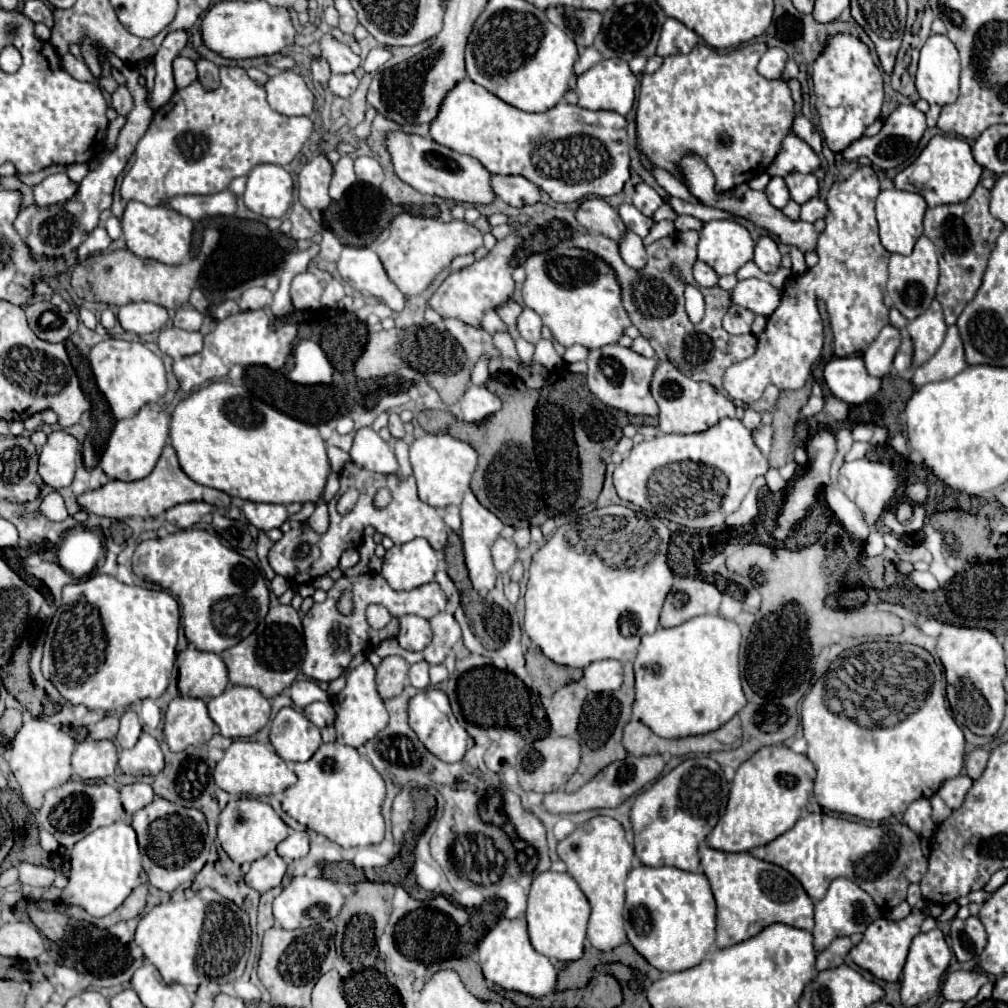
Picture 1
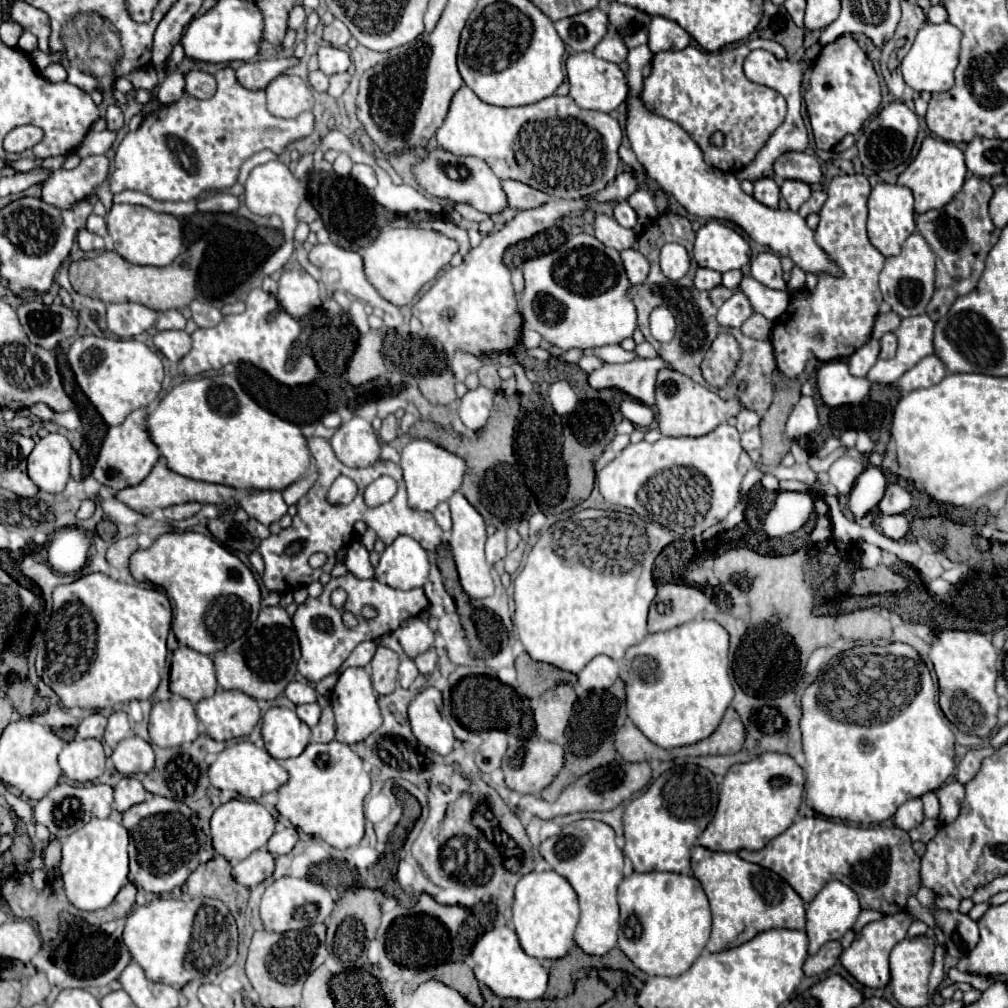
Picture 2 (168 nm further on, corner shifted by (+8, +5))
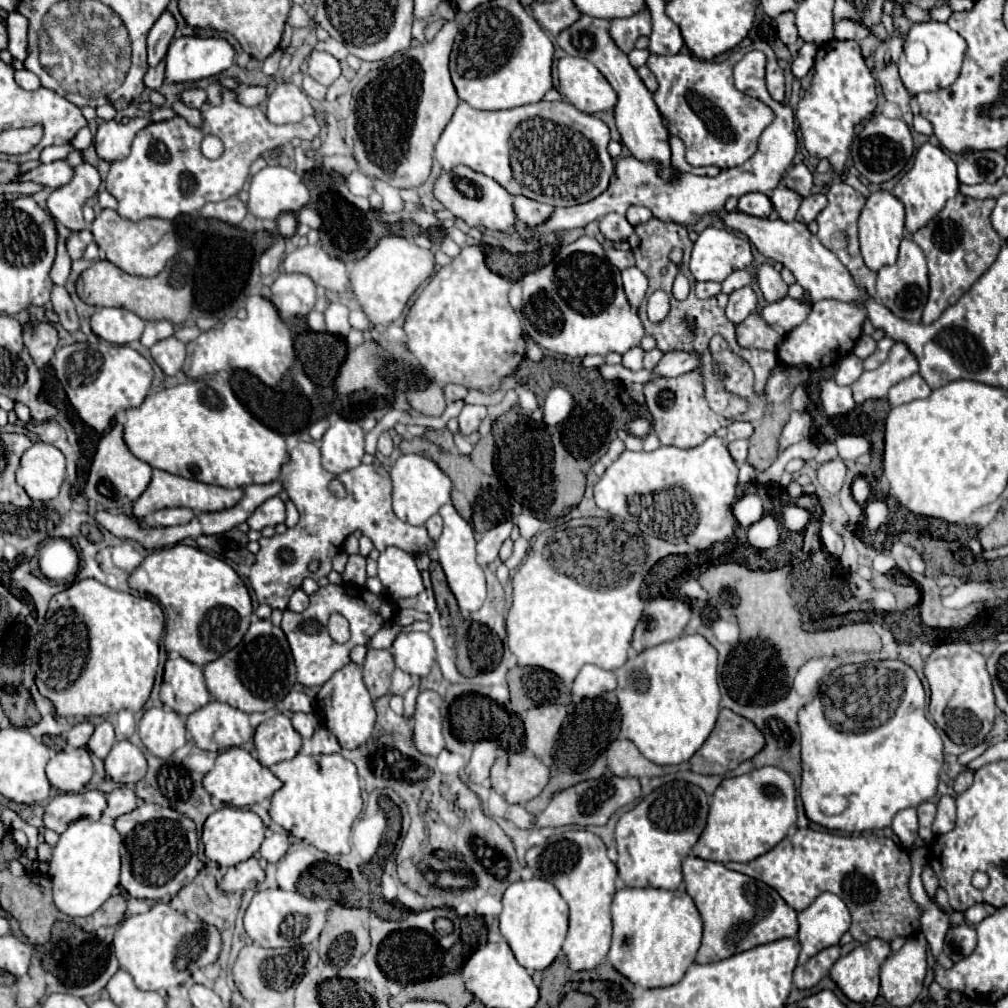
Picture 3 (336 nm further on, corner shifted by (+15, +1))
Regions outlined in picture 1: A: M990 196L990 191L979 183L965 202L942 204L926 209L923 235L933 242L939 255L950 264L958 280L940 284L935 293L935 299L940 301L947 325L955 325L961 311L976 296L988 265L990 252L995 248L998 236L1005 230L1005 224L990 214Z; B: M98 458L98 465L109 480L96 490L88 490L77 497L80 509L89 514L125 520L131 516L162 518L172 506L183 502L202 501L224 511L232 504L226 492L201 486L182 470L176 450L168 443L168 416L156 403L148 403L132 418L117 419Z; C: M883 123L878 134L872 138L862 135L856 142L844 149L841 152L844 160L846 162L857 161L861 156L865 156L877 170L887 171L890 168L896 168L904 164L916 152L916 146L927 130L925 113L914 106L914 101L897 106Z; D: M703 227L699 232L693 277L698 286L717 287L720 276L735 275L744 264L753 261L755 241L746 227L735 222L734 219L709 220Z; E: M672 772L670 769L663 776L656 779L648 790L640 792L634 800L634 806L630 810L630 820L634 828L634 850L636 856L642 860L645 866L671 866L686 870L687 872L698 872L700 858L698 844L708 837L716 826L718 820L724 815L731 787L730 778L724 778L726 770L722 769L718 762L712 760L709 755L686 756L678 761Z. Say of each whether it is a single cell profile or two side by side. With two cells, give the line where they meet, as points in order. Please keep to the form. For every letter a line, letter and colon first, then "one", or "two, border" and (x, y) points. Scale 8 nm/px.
A: one
B: two, border (167, 442), (163, 446), (161, 454), (152, 469), (144, 477), (129, 481), (109, 479)
C: one
D: two, border (697, 259), (704, 261), (719, 276)
E: one

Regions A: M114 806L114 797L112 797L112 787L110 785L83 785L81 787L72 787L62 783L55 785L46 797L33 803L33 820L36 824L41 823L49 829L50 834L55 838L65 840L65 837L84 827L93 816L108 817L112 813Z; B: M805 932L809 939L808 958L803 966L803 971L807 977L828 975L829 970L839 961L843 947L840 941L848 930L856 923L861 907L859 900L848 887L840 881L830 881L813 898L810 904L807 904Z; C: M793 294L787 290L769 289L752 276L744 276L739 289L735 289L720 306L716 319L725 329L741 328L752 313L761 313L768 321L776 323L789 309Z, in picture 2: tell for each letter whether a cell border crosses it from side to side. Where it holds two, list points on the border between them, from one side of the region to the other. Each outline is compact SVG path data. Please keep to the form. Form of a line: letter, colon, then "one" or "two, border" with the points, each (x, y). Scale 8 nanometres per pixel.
A: one
B: two, border (839, 941), (835, 939), (828, 940), (814, 954), (808, 956)
C: two, border (739, 287), (739, 290), (747, 298), (754, 312)

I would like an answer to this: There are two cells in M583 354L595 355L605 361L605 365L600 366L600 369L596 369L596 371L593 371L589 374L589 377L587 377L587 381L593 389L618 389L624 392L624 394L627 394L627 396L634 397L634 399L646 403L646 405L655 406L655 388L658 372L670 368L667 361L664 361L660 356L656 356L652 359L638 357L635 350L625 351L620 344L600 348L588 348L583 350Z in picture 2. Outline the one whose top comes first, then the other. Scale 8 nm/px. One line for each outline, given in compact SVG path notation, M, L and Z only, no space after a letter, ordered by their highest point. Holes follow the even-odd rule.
M610 345L600 348L588 348L583 350L584 355L595 355L599 359L603 359L605 362L612 364L629 363L637 359L638 354L633 351L625 351L623 347L619 345Z
M656 356L648 359L637 357L623 364L605 362L589 374L587 381L593 389L618 389L627 396L634 397L649 406L655 406L655 388L658 372L670 368L667 361Z

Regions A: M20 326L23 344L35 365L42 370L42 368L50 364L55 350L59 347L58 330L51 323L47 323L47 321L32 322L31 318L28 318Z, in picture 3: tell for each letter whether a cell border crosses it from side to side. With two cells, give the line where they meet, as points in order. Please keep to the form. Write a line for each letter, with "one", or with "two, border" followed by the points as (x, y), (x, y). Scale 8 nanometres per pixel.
A: one

